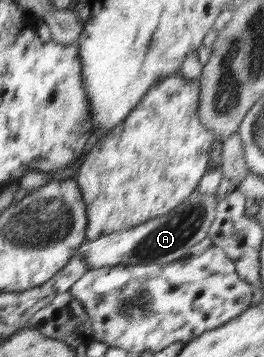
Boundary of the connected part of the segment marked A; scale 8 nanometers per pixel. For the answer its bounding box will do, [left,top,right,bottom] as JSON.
[77,189,216,269]

